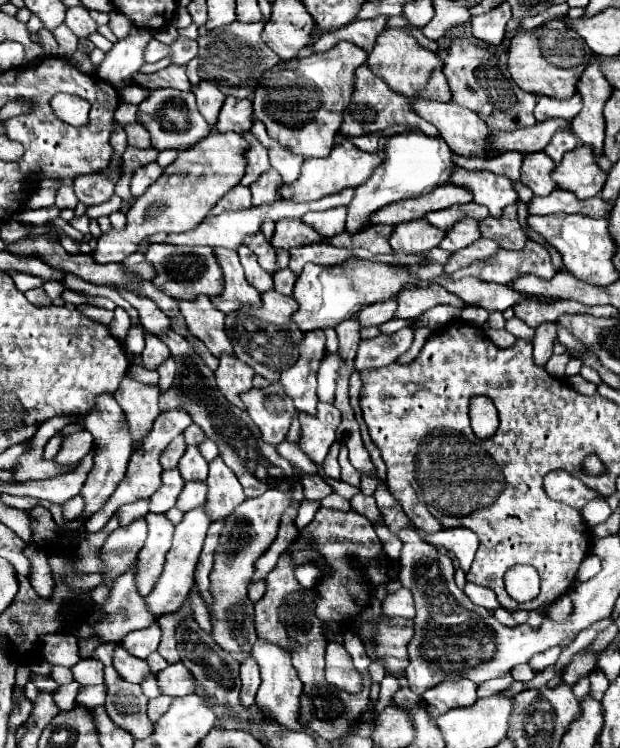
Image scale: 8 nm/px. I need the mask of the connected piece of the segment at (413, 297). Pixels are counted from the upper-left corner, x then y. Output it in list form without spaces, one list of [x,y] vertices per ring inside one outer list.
[[[423,285],[417,289],[405,289],[397,295],[397,319],[415,319],[427,309],[435,305],[453,305],[453,307],[465,307],[463,299],[457,299],[457,295],[445,291],[441,285]]]

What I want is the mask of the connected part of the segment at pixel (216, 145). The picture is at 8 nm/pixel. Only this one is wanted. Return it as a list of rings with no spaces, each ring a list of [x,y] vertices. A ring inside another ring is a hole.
[[[211,131],[191,149],[179,151],[179,157],[163,169],[163,175],[135,199],[127,211],[127,227],[123,231],[111,229],[99,237],[93,259],[97,263],[119,263],[135,253],[139,243],[153,233],[185,233],[195,229],[217,205],[217,201],[241,183],[247,167],[245,147],[249,147],[249,143],[245,143],[239,133]]]

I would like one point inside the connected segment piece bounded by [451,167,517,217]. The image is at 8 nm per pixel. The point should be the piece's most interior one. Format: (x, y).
(494, 191)

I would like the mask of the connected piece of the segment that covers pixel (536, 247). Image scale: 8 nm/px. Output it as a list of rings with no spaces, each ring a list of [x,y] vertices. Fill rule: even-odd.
[[[527,241],[525,249],[521,251],[497,251],[493,259],[485,259],[481,263],[471,263],[469,267],[463,267],[451,275],[451,279],[463,279],[463,277],[479,277],[489,283],[501,283],[509,285],[517,275],[533,273],[541,279],[551,279],[557,269],[551,263],[549,251],[533,241]]]

